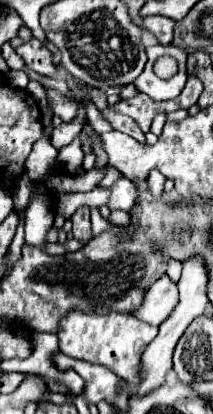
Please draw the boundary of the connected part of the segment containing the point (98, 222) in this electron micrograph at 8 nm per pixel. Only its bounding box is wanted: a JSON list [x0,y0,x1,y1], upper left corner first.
[91,209,117,235]

